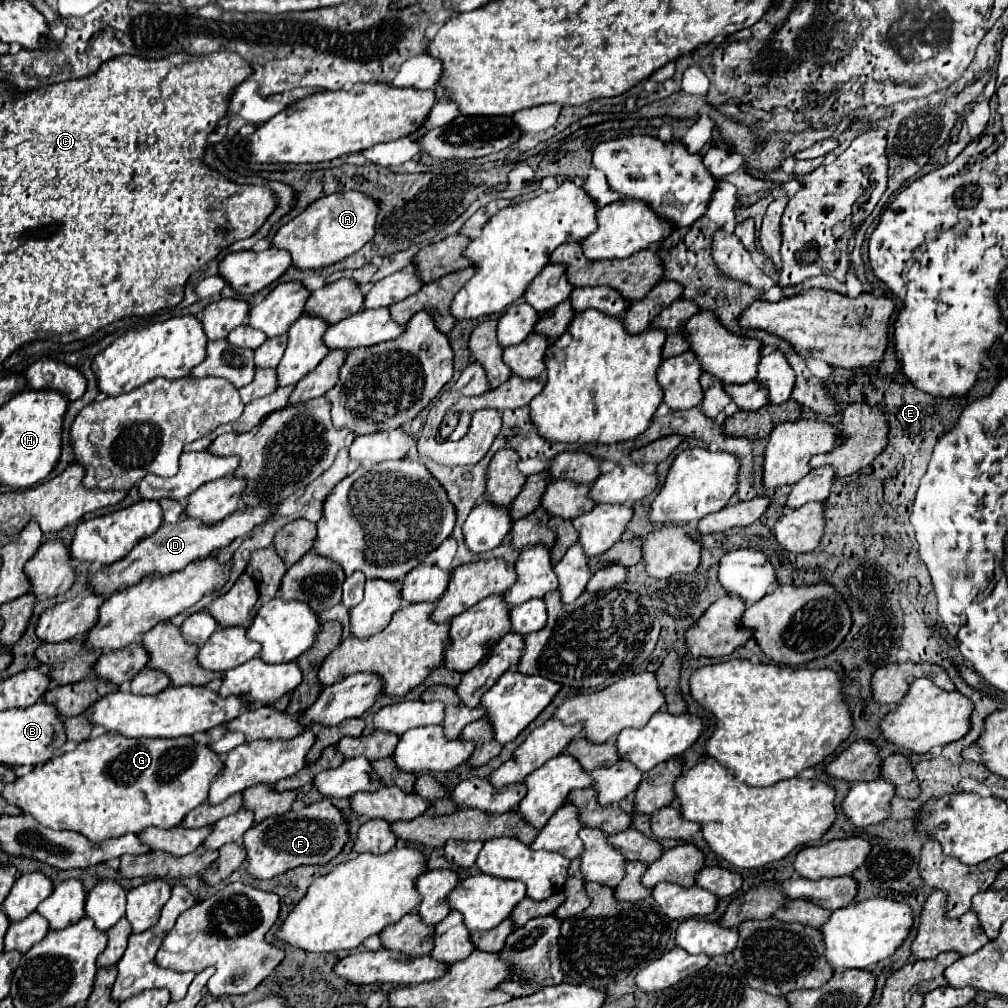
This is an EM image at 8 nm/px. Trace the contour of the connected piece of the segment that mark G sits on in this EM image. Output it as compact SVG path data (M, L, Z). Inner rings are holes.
M102 733L18 777L2 789L2 797L40 825L76 831L100 843L110 837L140 833L148 827L176 827L186 813L204 803L210 781L220 769L218 755L192 737L130 739Z

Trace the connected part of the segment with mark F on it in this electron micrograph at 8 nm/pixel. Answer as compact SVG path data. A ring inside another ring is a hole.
M324 799L298 811L288 811L280 817L268 817L260 825L250 827L244 833L246 871L256 879L272 879L274 875L280 875L298 865L326 865L340 853L346 841L346 817L328 799Z

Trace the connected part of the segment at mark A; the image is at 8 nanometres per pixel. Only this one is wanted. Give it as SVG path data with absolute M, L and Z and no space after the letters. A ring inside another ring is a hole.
M358 191L334 193L310 203L298 217L282 225L272 237L272 247L288 251L296 269L322 269L362 249L374 237L376 215L378 205L374 199Z

